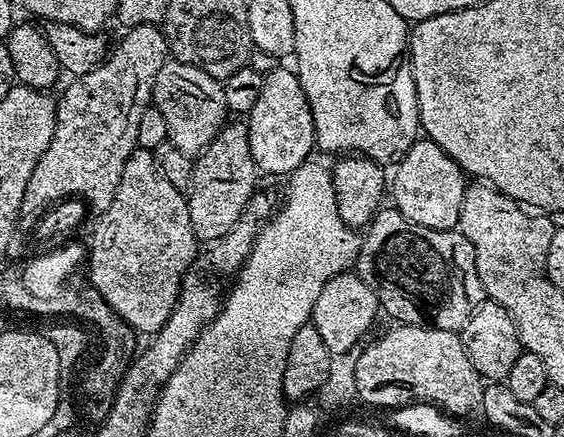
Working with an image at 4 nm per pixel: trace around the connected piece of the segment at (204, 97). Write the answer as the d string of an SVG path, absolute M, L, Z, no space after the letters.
M169 59L159 69L154 81L152 90L153 106L159 109L163 117L166 118L166 125L169 132L169 142L176 148L181 149L182 153L190 156L197 156L214 139L214 137L226 125L228 119L228 106L225 101L225 91L221 80L210 77L204 70L198 69L189 63L178 62Z

